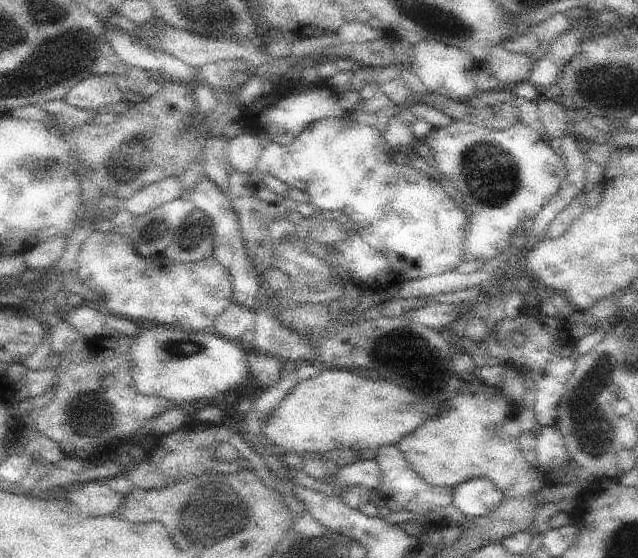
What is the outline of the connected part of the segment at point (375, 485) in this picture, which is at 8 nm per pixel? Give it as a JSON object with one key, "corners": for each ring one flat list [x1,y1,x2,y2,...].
{"corners":[[376,459,361,460,349,466,342,466,334,479,346,486,366,486,377,494,381,482,381,470]]}

